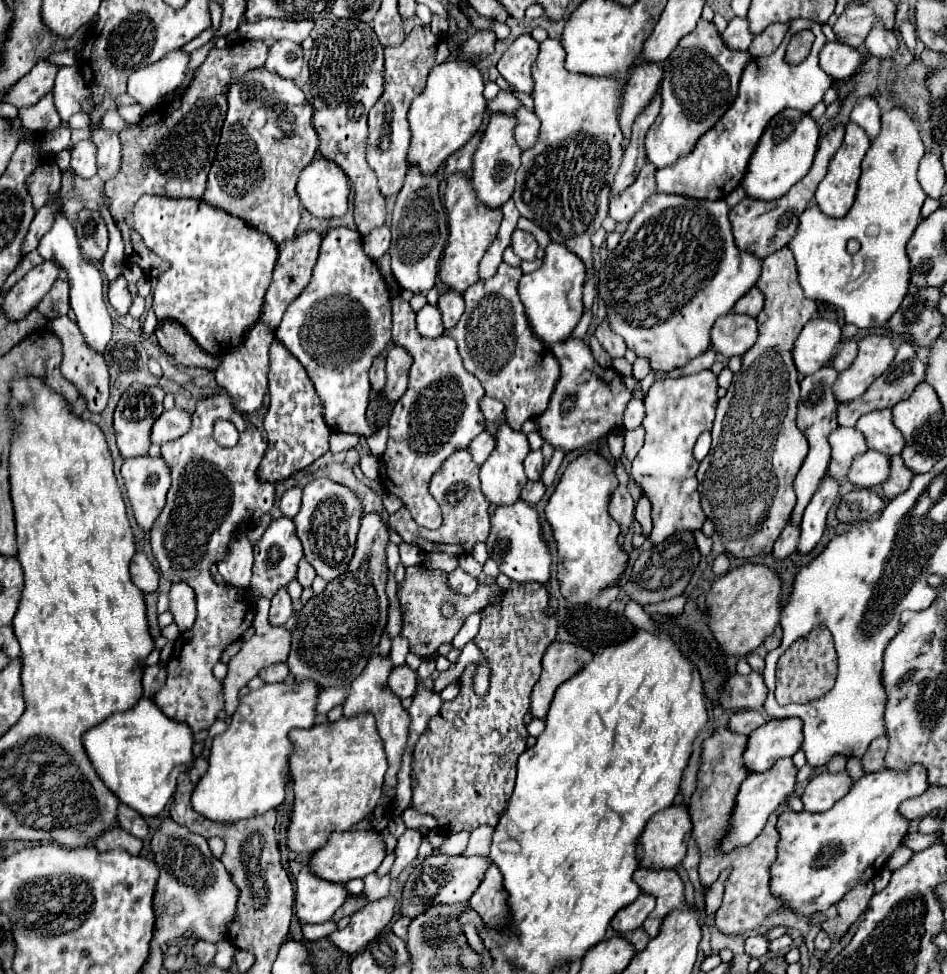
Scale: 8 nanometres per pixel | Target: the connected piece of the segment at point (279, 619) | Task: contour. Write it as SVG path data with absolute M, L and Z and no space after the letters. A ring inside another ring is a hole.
M286 588L278 590L270 602L272 602L272 606L270 606L270 622L272 622L274 626L286 624L286 620L288 620L290 614L292 614L292 602L290 602L288 590L286 590Z

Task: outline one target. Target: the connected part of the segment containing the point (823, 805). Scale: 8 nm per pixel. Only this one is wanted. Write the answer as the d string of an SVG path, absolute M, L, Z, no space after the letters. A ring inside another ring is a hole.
M846 770L838 774L822 772L810 780L810 784L806 786L802 794L804 810L824 812L832 804L836 804L840 798L844 798L850 788L852 788L852 778Z

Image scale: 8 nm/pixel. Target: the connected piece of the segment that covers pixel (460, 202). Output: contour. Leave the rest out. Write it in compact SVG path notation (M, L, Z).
M452 174L452 178L446 178L446 194L444 194L444 200L446 200L448 220L450 220L448 222L450 224L450 236L448 236L448 246L444 250L444 256L440 260L440 280L446 284L446 288L464 292L468 286L472 286L476 280L480 280L478 278L478 262L484 256L484 252L488 250L488 246L496 240L498 228L500 228L500 222L502 222L502 210L500 208L484 206L476 198L476 192L472 190L470 178L466 174Z

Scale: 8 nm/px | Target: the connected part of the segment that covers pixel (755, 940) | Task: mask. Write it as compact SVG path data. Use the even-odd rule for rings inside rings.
M766 932L764 934L756 934L756 936L750 936L746 940L746 952L752 956L752 958L760 958L768 952L768 944L770 940L766 938Z

